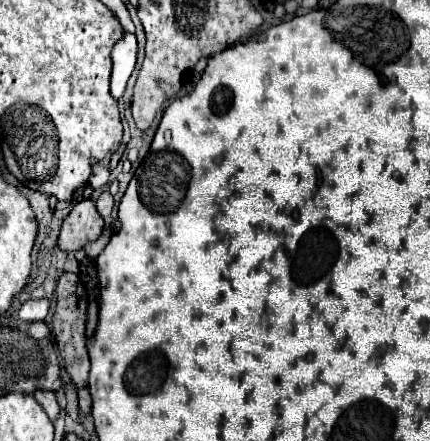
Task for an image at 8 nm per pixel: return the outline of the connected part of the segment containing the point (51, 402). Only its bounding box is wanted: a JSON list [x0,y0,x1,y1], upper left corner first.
[34,389,60,421]

